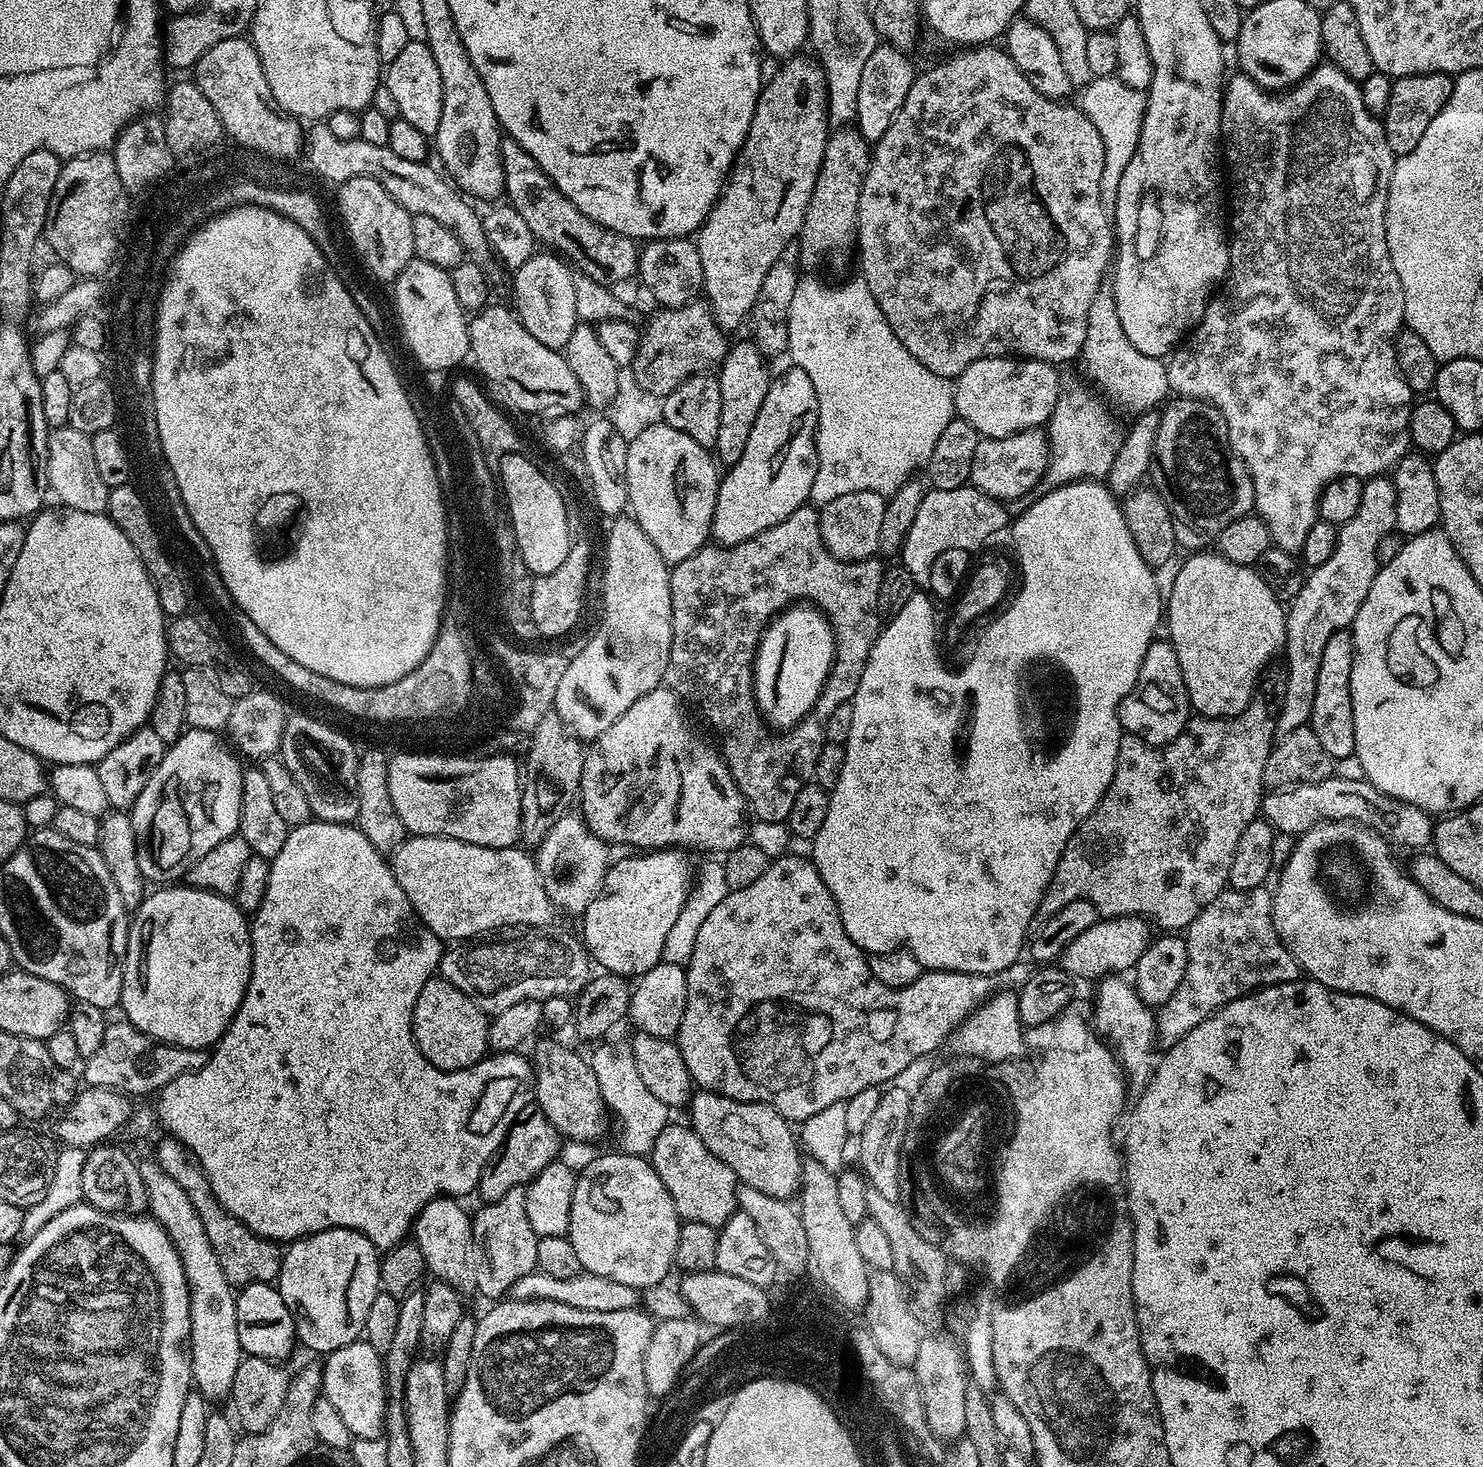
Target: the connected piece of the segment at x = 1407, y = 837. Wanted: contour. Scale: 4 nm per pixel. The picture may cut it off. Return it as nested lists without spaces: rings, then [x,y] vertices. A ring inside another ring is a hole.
[[[1333,774],[1328,780],[1293,784],[1291,788],[1278,788],[1269,791],[1262,800],[1262,816],[1277,833],[1299,837],[1316,824],[1349,820],[1349,825],[1368,828],[1381,841],[1393,846],[1401,844],[1404,848],[1424,850],[1434,840],[1434,820],[1429,813],[1418,806],[1395,800],[1380,792],[1367,780],[1351,780]]]

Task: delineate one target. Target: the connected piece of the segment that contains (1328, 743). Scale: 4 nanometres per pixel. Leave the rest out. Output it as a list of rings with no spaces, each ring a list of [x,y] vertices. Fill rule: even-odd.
[[[1339,628],[1322,650],[1322,662],[1318,662],[1318,687],[1314,690],[1314,710],[1310,727],[1318,734],[1322,750],[1330,754],[1333,761],[1353,755],[1356,751],[1354,738],[1354,710],[1350,698],[1350,670],[1354,666],[1354,638],[1348,628]]]

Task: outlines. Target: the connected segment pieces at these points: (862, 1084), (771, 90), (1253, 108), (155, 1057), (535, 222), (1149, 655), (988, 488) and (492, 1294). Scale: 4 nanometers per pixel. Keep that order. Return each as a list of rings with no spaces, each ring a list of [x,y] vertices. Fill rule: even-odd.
[[[785,854],[777,856],[769,863],[766,874],[758,878],[750,886],[737,892],[729,891],[728,896],[714,907],[694,943],[693,953],[686,965],[688,974],[688,1005],[682,1014],[680,1029],[676,1031],[674,1043],[680,1047],[682,1062],[686,1062],[686,1070],[692,1075],[693,1085],[701,1089],[717,1092],[731,1100],[741,1100],[747,1104],[769,1104],[775,1112],[782,1114],[790,1122],[803,1122],[814,1114],[826,1110],[826,1106],[834,1106],[834,1102],[847,1102],[854,1098],[861,1090],[880,1088],[887,1085],[895,1076],[900,1076],[915,1060],[931,1054],[935,1048],[943,1049],[954,1029],[964,1023],[980,1005],[995,996],[997,992],[1016,989],[1019,990],[1033,974],[1031,963],[1017,962],[1006,970],[986,974],[973,972],[938,972],[925,971],[918,982],[905,988],[891,988],[882,986],[878,978],[868,965],[869,957],[846,934],[846,926],[842,926],[842,918],[838,914],[838,906],[822,878],[818,874],[815,864],[807,855],[792,856]]]
[[[797,54],[785,59],[784,64],[760,89],[756,103],[756,113],[750,122],[750,130],[736,156],[728,179],[710,210],[708,219],[699,232],[695,233],[694,243],[698,258],[702,258],[703,295],[712,310],[712,317],[725,330],[745,323],[758,298],[758,289],[769,272],[785,255],[788,243],[795,241],[804,227],[806,210],[824,161],[824,151],[830,139],[828,119],[828,78],[820,67],[819,59],[811,55]]]
[[[1317,64],[1299,84],[1293,84],[1287,90],[1259,88],[1250,77],[1235,75],[1227,77],[1220,111],[1222,156],[1226,161],[1227,179],[1228,176],[1232,179],[1228,274],[1215,295],[1205,304],[1204,317],[1200,323],[1187,333],[1182,346],[1171,353],[1167,361],[1168,387],[1177,397],[1207,400],[1220,411],[1226,422],[1230,446],[1252,475],[1256,495],[1255,511],[1266,522],[1273,545],[1296,554],[1302,542],[1306,542],[1310,526],[1314,526],[1320,515],[1320,491],[1327,484],[1338,476],[1363,474],[1371,478],[1387,473],[1410,448],[1408,419],[1412,413],[1414,393],[1400,377],[1396,361],[1396,335],[1404,324],[1404,295],[1394,270],[1394,262],[1390,258],[1390,250],[1386,246],[1384,225],[1394,157],[1386,142],[1383,123],[1372,116],[1362,102],[1359,83],[1342,74],[1342,70],[1332,64]]]
[[[120,1018],[117,1024],[109,1023],[105,1027],[102,1046],[93,1056],[87,1057],[83,1083],[94,1088],[113,1088],[137,1098],[147,1092],[159,1093],[161,1088],[174,1082],[174,1078],[202,1067],[208,1058],[209,1053],[204,1050],[162,1044],[137,1030],[127,1019]]]
[[[501,139],[500,154],[504,175],[503,195],[507,203],[518,210],[518,214],[522,214],[537,241],[545,249],[559,254],[576,272],[586,274],[594,282],[605,286],[631,280],[637,275],[640,267],[637,241],[586,218],[586,214],[582,214],[578,206],[570,202],[570,198],[557,190],[542,166],[538,166],[538,162],[534,162],[534,158],[530,158],[530,154],[526,154],[526,150],[522,150],[516,140]]]
[[[1153,639],[1152,645],[1146,650],[1146,658],[1142,658],[1142,666],[1130,694],[1126,694],[1120,703],[1121,729],[1148,744],[1168,744],[1187,728],[1191,712],[1192,704],[1188,701],[1182,666],[1178,666],[1178,654],[1174,654],[1174,646],[1167,639]]]
[[[1027,428],[1025,432],[1006,438],[981,438],[978,450],[974,450],[971,487],[1001,502],[1016,500],[1035,489],[1038,481],[1044,477],[1049,459],[1050,441],[1040,428]]]
[[[512,1188],[494,1202],[481,1203],[480,1209],[472,1216],[474,1242],[480,1251],[476,1292],[484,1295],[488,1302],[507,1297],[510,1286],[514,1286],[518,1278],[526,1278],[526,1274],[537,1271],[540,1237],[536,1235],[534,1226],[530,1226],[530,1218],[526,1218],[525,1202],[525,1189]]]

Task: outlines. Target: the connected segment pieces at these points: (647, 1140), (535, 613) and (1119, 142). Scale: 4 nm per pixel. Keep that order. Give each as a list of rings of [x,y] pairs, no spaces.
[[[604,1042],[593,1056],[590,1063],[594,1070],[594,1078],[598,1078],[600,1093],[604,1099],[605,1109],[613,1117],[620,1119],[619,1151],[627,1152],[629,1156],[647,1157],[652,1151],[658,1134],[670,1123],[670,1110],[642,1083],[638,1074],[638,1062],[634,1062],[634,1054],[627,1043],[608,1044]]]
[[[578,530],[572,532],[570,554],[566,562],[554,570],[554,574],[535,577],[529,595],[531,623],[537,633],[544,636],[564,636],[580,620],[584,612],[584,591],[588,588],[588,567],[592,564],[592,548],[588,545],[588,536]]]
[[[1116,75],[1097,76],[1083,85],[1084,92],[1078,99],[1078,106],[1094,122],[1098,135],[1102,138],[1104,161],[1102,162],[1102,210],[1108,217],[1115,217],[1116,199],[1118,198],[1118,182],[1122,182],[1122,174],[1126,174],[1126,166],[1130,166],[1130,158],[1134,158],[1134,150],[1138,146],[1138,138],[1144,121],[1144,105],[1146,96],[1141,89],[1126,86]]]

